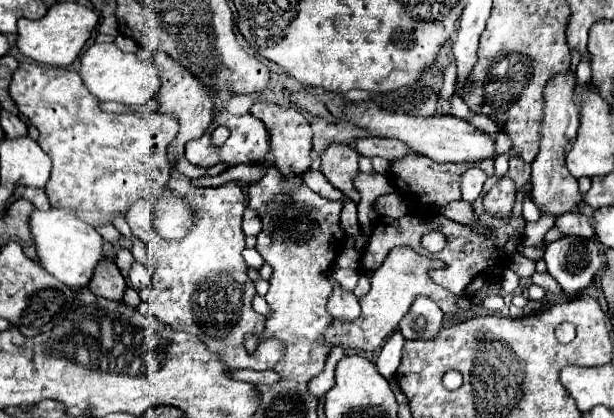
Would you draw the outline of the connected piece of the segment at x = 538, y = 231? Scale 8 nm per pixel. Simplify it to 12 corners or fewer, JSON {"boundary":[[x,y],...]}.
{"boundary":[[554,215],[526,223],[522,245],[542,245]]}

